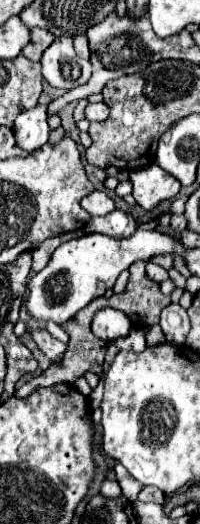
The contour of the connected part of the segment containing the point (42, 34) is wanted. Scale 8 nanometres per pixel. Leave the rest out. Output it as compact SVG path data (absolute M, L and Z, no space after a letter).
M30 29L30 41L28 45L22 49L22 53L30 59L30 61L40 61L40 55L44 53L44 49L54 41L54 37L50 35L50 31L44 29Z

